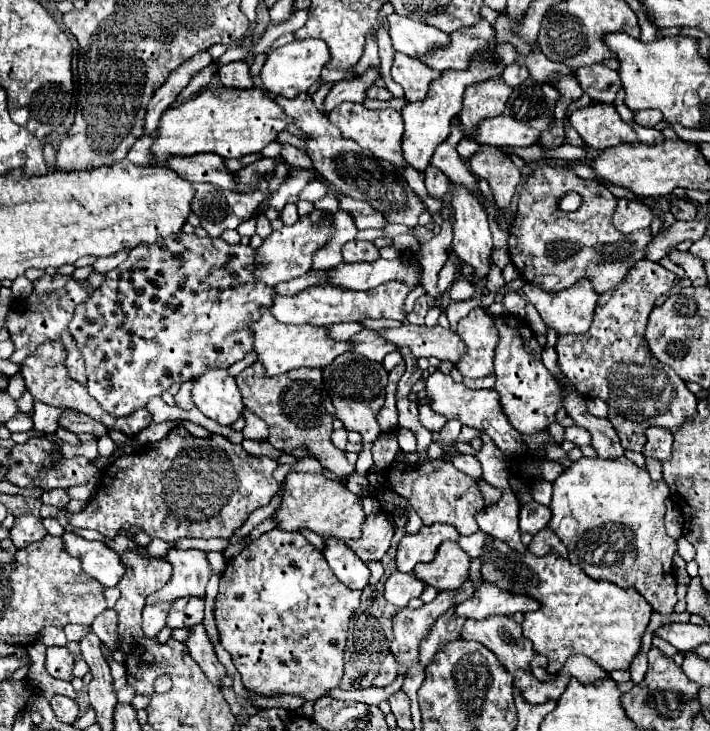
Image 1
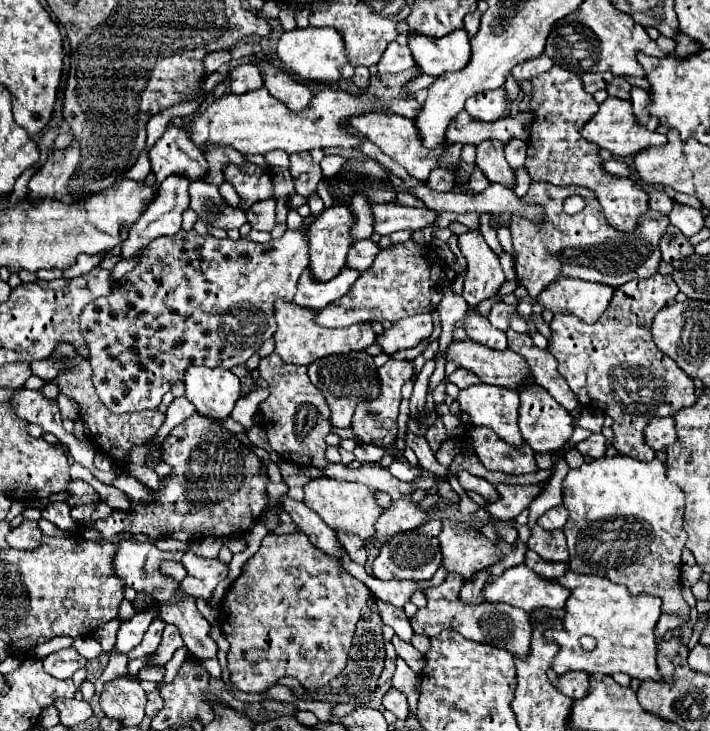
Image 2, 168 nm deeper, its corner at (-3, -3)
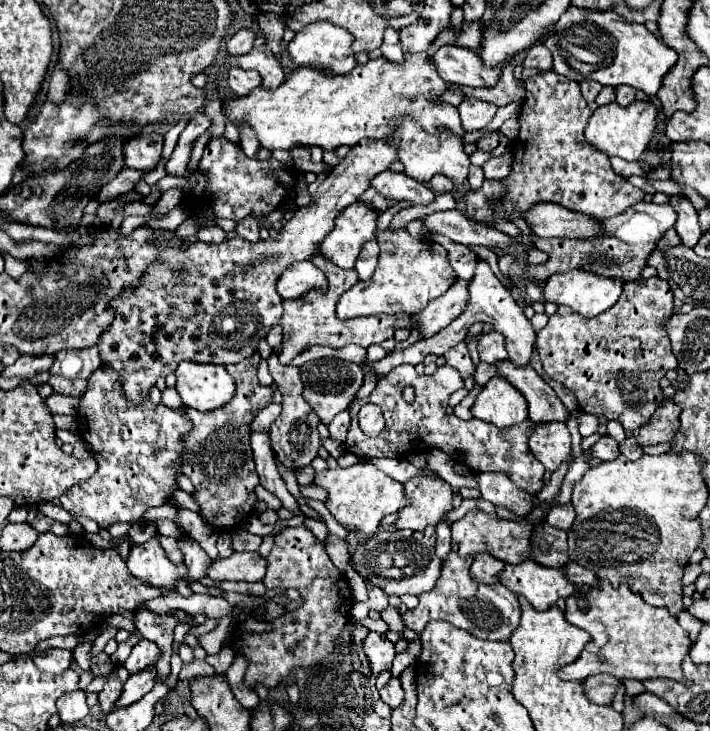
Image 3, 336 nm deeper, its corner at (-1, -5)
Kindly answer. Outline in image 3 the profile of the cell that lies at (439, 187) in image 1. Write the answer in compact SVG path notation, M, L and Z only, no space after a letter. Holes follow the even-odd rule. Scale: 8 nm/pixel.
M436 174L436 176L432 176L432 180L428 182L428 186L430 186L430 190L432 190L434 194L452 192L452 188L454 188L452 180L450 180L450 178L446 178L444 174Z

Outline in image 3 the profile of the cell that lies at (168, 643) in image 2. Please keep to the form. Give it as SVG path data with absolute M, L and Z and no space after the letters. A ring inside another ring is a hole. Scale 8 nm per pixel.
M152 666L152 668L144 670L144 672L140 672L140 674L130 676L126 680L126 684L124 684L122 694L120 694L120 702L116 702L114 708L126 708L126 706L138 702L144 694L148 694L152 690L152 686L154 686L154 674L156 674L156 668Z

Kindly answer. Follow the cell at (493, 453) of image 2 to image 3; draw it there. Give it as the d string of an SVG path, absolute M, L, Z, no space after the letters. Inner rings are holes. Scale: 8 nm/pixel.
M402 364L400 368L394 368L386 378L378 378L374 392L366 400L356 400L350 406L352 424L348 428L344 448L358 458L402 458L402 456L408 456L414 452L428 452L434 448L438 448L446 454L460 452L460 462L464 460L464 464L468 468L472 468L472 472L476 472L476 474L506 472L518 488L522 488L530 494L538 494L544 486L542 476L546 470L544 470L544 466L540 466L540 462L536 462L536 458L528 446L528 434L532 434L534 424L530 420L524 420L524 422L520 422L520 426L500 430L488 422L472 418L464 426L462 420L458 420L458 418L452 420L446 416L448 398L450 398L450 394L454 394L460 388L464 388L460 372L452 370L452 366L448 366L448 364L440 366L434 372L434 376L426 376L426 374L418 376L412 364ZM404 386L414 386L414 390L416 390L416 400L412 404L408 404L402 398ZM364 402L372 402L372 404L380 406L384 412L386 426L384 426L382 434L376 438L364 436L362 430L358 428L356 416Z

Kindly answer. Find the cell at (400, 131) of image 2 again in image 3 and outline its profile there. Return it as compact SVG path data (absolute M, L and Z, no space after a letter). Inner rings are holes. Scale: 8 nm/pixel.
M410 116L400 118L400 126L396 128L394 136L400 142L400 148L398 148L400 162L404 164L406 174L410 178L414 178L422 184L428 184L428 180L434 174L444 174L458 186L466 182L468 168L470 168L470 158L464 152L464 138L462 136L450 134L450 130L440 130L436 134L428 134L428 132L420 130L420 126Z

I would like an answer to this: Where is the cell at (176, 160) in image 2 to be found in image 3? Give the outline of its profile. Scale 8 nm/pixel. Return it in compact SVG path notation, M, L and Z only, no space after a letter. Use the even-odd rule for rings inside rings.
M158 132L152 134L140 134L132 140L128 140L128 146L124 146L124 166L136 168L136 170L154 170L160 162L164 138Z

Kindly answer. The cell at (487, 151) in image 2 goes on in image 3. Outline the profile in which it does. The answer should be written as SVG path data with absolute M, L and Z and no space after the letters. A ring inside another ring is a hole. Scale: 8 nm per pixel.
M488 132L478 140L478 150L492 152L498 146L498 142L500 142L500 134L498 132Z

